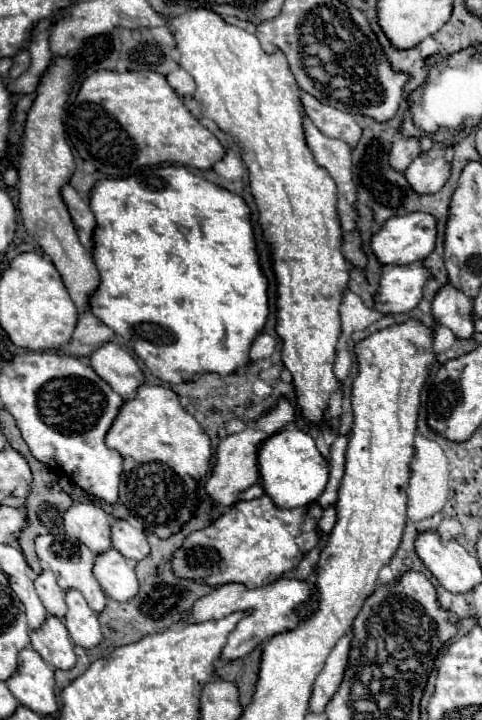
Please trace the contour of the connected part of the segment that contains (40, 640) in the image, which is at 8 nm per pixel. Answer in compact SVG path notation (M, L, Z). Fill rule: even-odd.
M47 616L45 622L29 632L31 646L41 654L41 658L55 668L69 670L75 664L75 652L67 628L57 616Z

